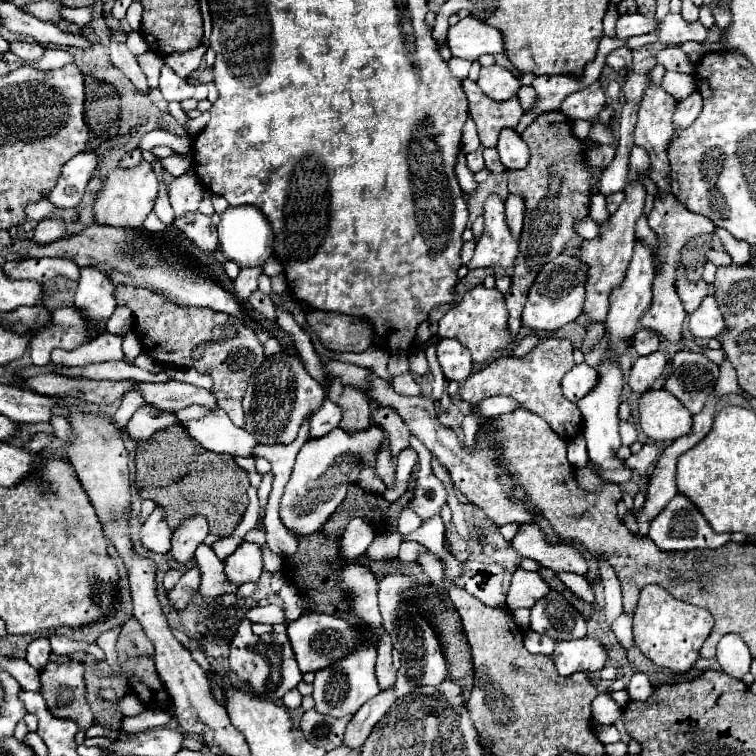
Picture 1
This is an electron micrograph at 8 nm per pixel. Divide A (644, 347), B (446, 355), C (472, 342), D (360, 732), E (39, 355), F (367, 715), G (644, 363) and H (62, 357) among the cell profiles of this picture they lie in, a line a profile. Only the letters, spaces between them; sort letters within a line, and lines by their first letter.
A
B
C
D F
E
G
H

